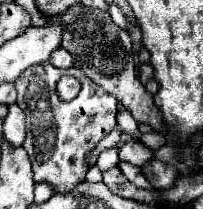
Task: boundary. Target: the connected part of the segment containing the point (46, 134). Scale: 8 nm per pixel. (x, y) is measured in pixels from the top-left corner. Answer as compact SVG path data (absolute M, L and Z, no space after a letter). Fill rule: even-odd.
M40 63L32 65L18 77L16 91L18 91L18 107L26 115L26 139L24 149L32 161L34 181L48 183L54 193L72 193L78 183L86 179L88 169L92 167L86 159L88 153L96 149L100 139L110 133L116 125L118 101L106 93L100 85L90 81L80 69L56 69L54 65ZM62 75L72 75L80 81L82 89L74 97L74 101L62 101L56 93L56 83Z

